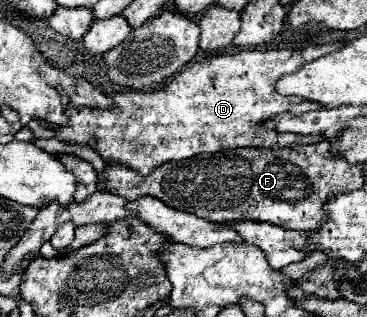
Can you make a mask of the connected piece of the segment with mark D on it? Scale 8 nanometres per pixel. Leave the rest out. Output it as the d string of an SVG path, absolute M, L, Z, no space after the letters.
M344 44L308 46L304 50L242 50L238 54L216 54L202 62L186 64L162 88L106 92L112 100L112 108L100 110L66 102L64 112L68 124L54 126L44 120L40 120L40 124L52 128L58 140L88 146L98 152L106 164L126 164L142 176L148 176L166 162L186 160L196 154L214 154L226 148L282 148L320 142L318 136L278 134L260 124L282 112L304 114L308 110L318 110L320 106L308 104L308 100L280 96L274 84L284 74L292 74L296 68L340 46Z

